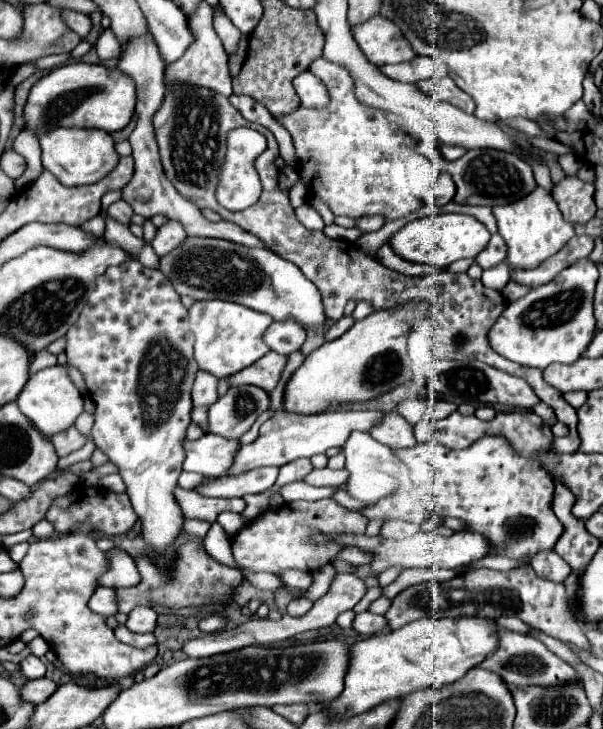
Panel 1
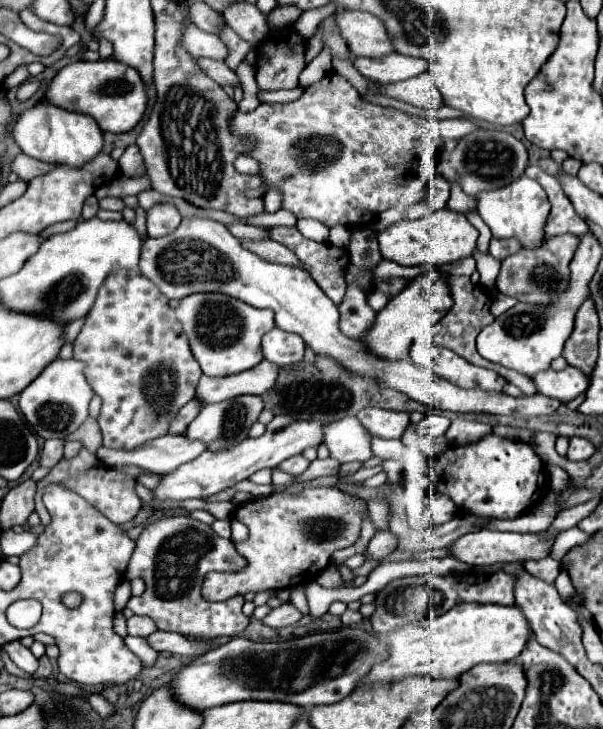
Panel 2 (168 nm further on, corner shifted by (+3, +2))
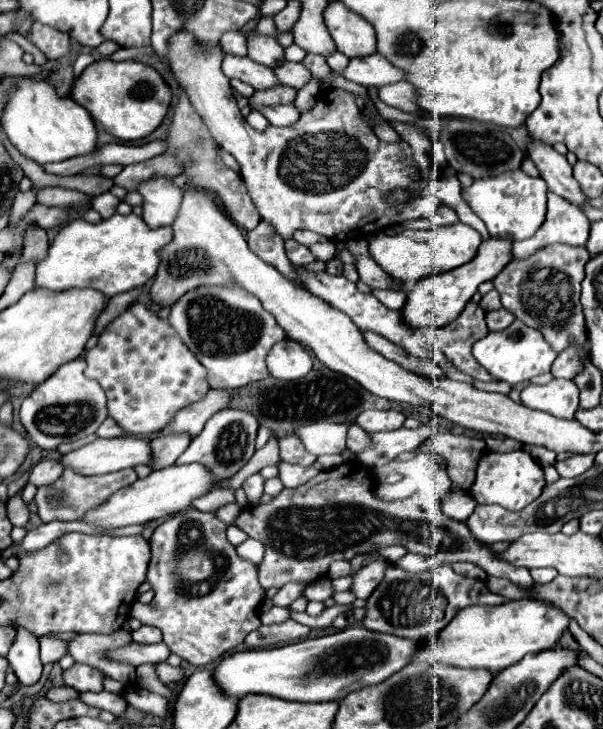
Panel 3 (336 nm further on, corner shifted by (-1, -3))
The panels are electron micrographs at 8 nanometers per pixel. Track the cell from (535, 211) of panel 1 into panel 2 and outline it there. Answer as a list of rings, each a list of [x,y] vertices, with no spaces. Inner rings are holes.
[[[524,176],[500,190],[482,192],[478,196],[478,214],[490,226],[494,238],[516,238],[522,244],[522,248],[532,250],[542,246],[546,240],[544,222],[548,220],[550,214],[550,202],[542,186],[536,180]]]

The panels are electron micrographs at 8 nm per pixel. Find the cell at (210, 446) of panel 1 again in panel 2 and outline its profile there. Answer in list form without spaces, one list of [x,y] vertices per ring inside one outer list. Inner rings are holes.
[[[166,434],[130,452],[102,446],[96,456],[106,466],[136,464],[154,474],[168,474],[176,470],[178,466],[182,466],[184,462],[196,460],[204,450],[206,450],[204,442],[192,442],[188,436],[182,436],[182,434],[180,436]]]

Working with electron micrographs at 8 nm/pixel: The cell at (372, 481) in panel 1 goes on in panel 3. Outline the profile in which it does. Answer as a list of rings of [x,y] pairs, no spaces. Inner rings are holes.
[[[308,423],[294,433],[308,453],[320,457],[342,453],[346,449],[346,429],[348,425],[344,423]]]

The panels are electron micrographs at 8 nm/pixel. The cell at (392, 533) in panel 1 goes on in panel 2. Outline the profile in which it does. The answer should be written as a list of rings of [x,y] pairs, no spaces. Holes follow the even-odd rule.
[[[380,530],[374,534],[374,538],[368,544],[368,552],[374,560],[380,560],[384,556],[388,556],[390,552],[394,552],[398,546],[398,538],[390,532],[390,530]]]

